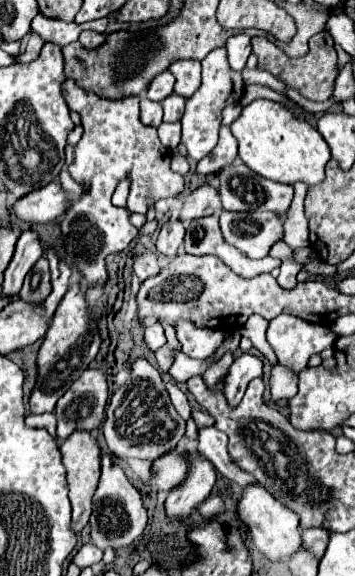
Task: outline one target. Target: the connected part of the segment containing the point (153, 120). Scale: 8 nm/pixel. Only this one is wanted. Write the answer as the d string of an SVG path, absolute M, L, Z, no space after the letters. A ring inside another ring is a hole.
M142 98L140 100L140 120L144 124L150 124L150 126L158 128L162 124L162 106L158 102Z

